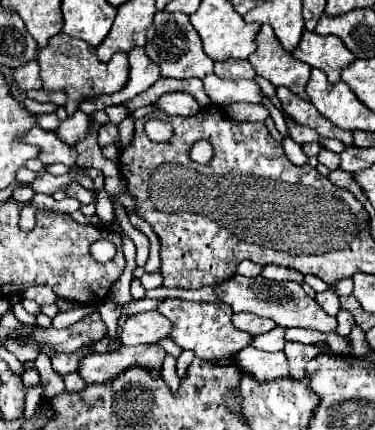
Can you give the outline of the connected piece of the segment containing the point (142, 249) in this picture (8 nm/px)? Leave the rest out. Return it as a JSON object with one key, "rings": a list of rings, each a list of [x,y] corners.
{"rings":[[[132,233],[132,241],[136,245],[136,265],[138,267],[144,267],[146,259],[148,259],[148,241],[146,241],[146,235],[142,233]]]}

